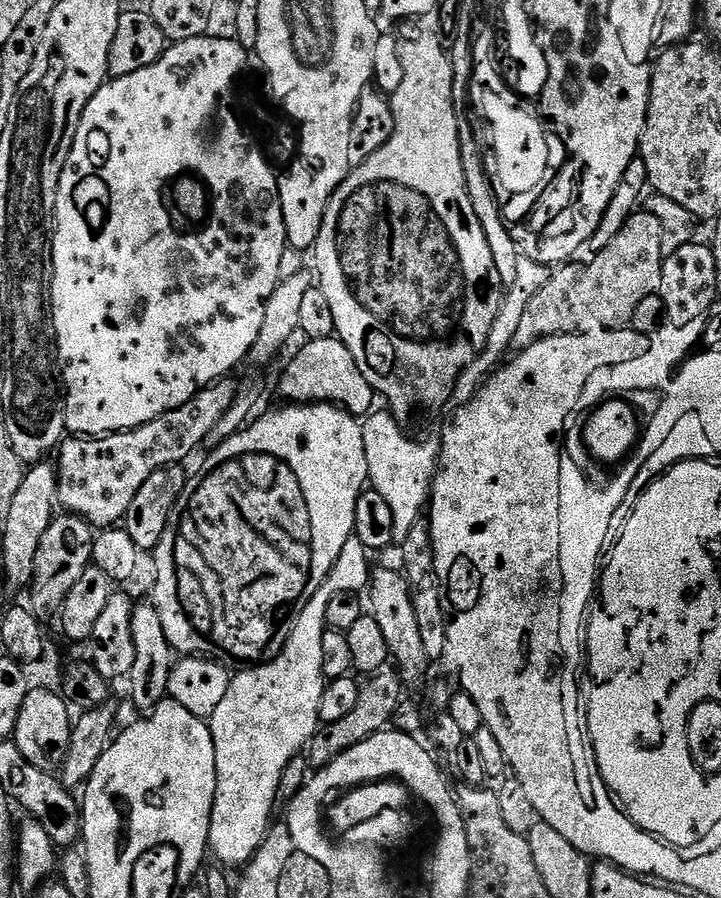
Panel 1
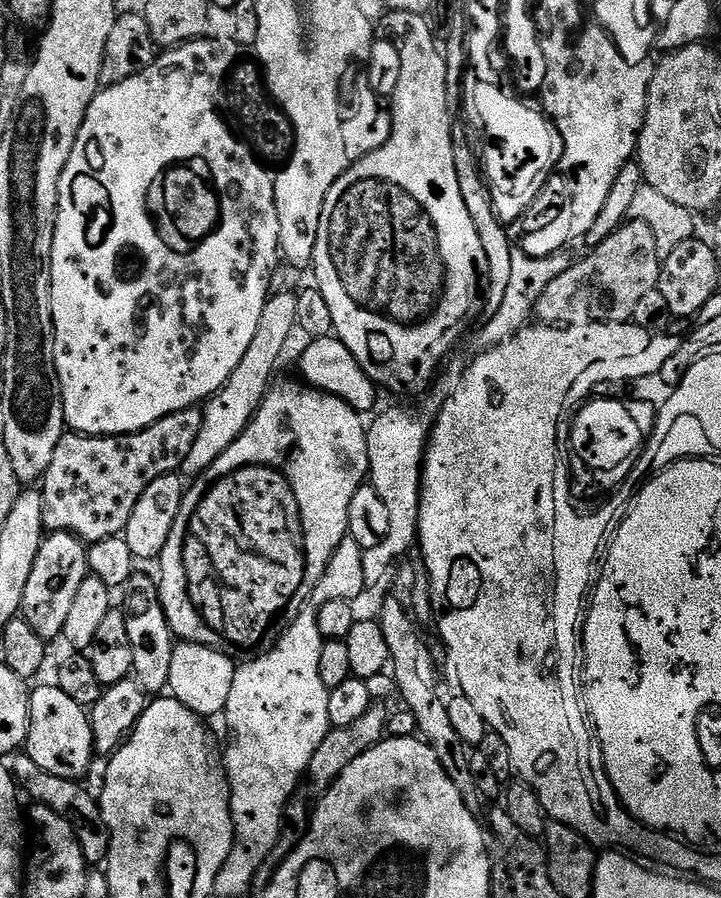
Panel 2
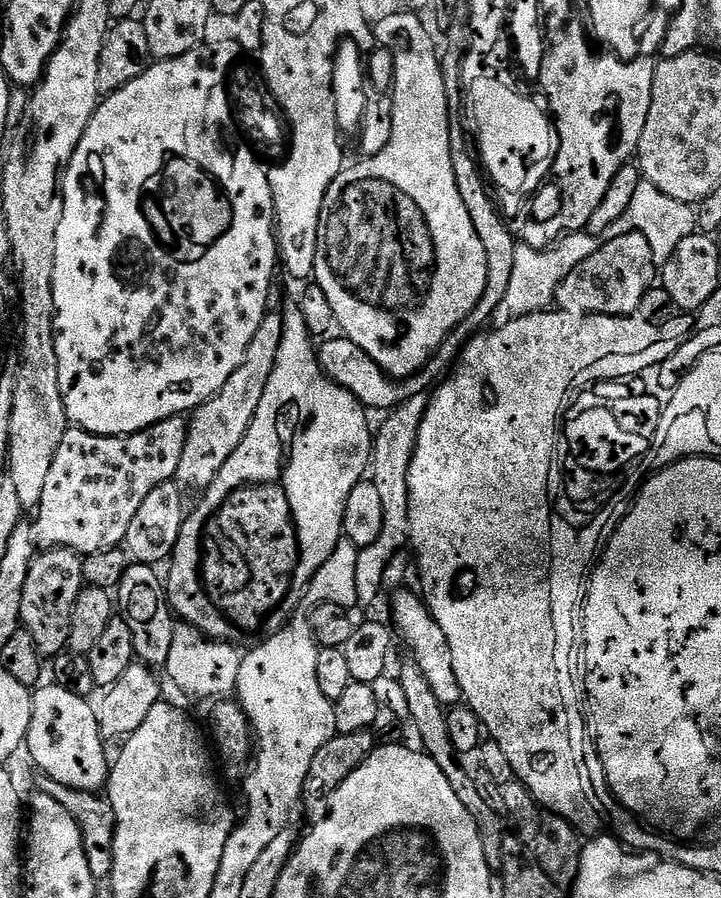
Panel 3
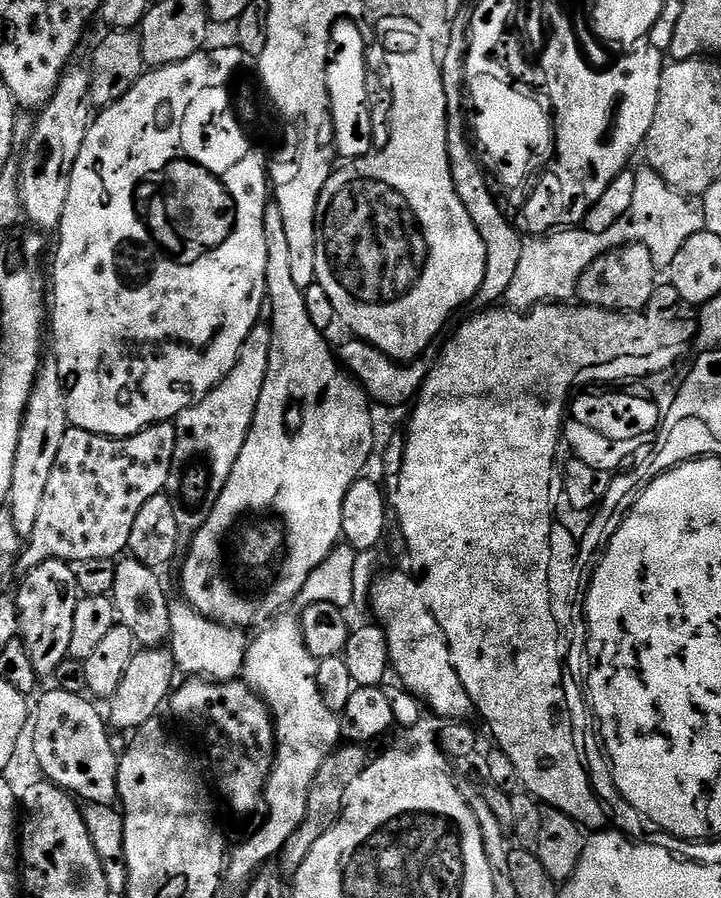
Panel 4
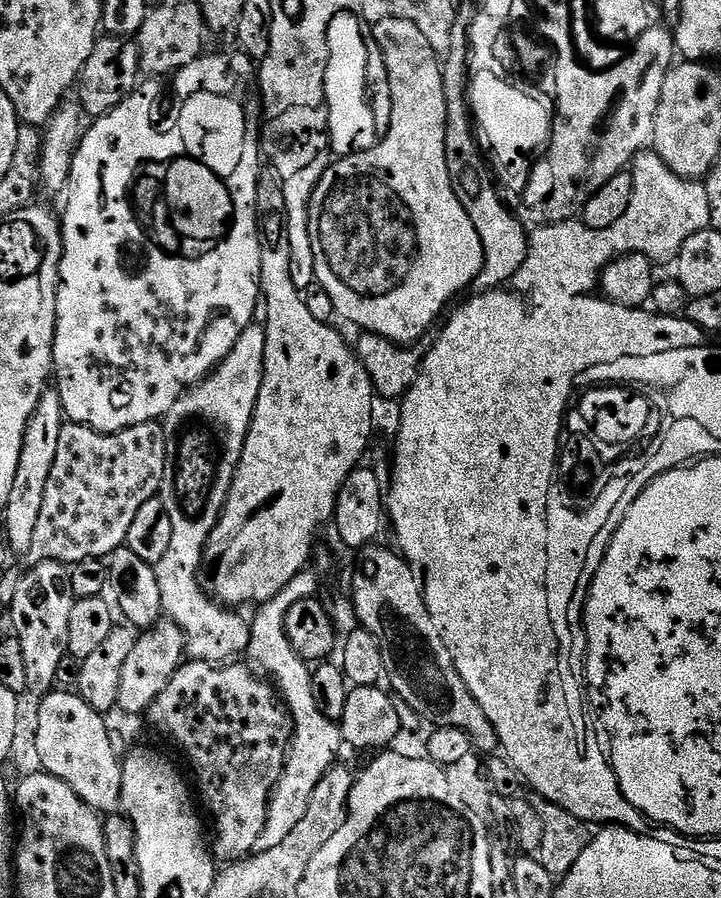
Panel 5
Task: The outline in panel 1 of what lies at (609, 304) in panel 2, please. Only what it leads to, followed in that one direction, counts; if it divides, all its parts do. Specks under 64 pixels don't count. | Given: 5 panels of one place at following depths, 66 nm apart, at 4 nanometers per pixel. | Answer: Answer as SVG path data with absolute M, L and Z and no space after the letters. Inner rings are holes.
M637 210L632 217L618 230L618 238L606 246L606 250L595 253L585 264L568 262L557 267L549 275L546 286L526 302L526 310L522 310L522 319L518 325L518 334L514 334L512 348L519 350L529 348L534 342L546 339L547 336L571 336L582 332L591 332L601 327L600 320L604 320L603 327L608 330L620 330L631 325L634 310L638 310L642 298L659 293L662 266L665 254L662 250L662 222L654 218L647 210Z

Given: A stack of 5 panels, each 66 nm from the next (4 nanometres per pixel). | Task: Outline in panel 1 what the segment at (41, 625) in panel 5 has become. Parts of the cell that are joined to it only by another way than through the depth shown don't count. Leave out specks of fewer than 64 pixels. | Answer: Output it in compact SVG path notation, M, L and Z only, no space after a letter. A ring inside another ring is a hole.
M60 514L53 519L46 530L42 543L38 546L38 558L34 558L34 574L30 585L32 601L30 607L35 616L41 618L59 617L66 596L74 587L74 582L82 578L82 574L93 563L92 544L94 529L81 516Z

